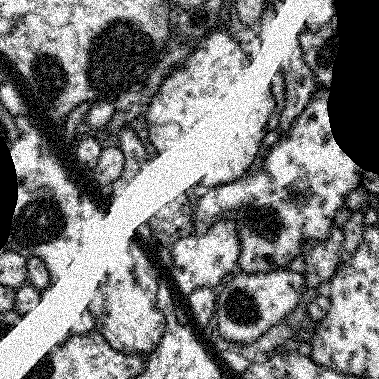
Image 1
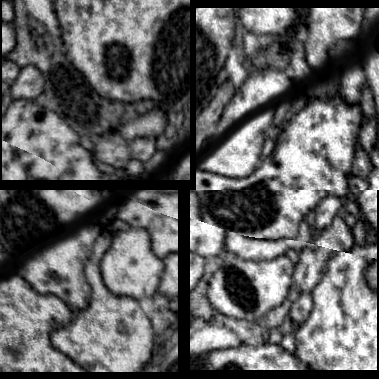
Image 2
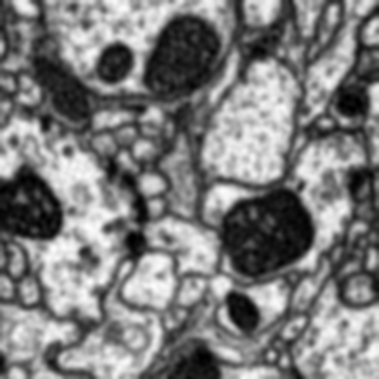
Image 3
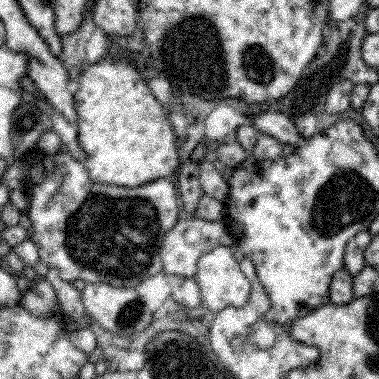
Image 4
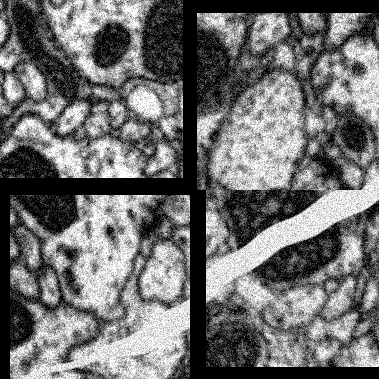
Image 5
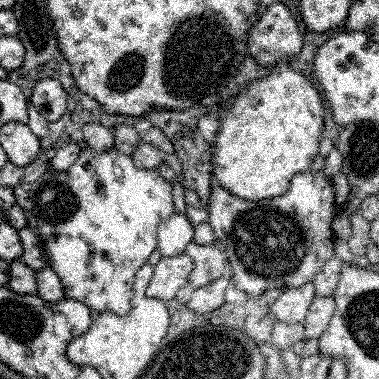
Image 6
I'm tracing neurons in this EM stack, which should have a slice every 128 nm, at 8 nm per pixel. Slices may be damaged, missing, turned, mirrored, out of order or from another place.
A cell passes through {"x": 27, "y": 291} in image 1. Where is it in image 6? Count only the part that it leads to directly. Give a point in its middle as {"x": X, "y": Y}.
{"x": 22, "y": 279}

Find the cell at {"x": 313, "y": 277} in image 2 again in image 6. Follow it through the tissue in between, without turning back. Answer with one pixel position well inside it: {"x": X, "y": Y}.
{"x": 323, "y": 308}

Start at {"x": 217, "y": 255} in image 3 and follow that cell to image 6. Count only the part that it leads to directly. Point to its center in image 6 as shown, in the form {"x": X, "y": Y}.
{"x": 209, "y": 264}

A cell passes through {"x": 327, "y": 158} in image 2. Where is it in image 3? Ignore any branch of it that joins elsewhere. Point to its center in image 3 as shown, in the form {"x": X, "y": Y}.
{"x": 270, "y": 233}

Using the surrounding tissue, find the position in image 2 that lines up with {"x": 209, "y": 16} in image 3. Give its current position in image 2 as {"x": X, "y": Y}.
{"x": 209, "y": 23}

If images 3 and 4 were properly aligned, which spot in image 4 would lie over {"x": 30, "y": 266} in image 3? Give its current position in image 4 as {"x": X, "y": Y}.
{"x": 344, "y": 261}

